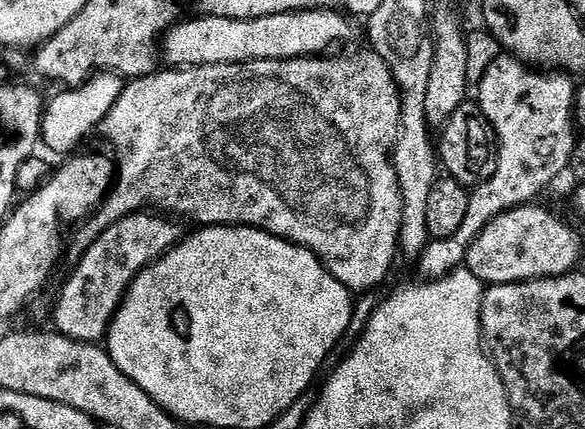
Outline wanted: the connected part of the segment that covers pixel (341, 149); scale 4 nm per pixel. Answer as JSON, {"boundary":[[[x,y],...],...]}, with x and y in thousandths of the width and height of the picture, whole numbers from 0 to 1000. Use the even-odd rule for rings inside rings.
{"boundary":[[[621,107],[614,121],[591,121],[586,131],[571,131],[578,126],[552,126],[547,131],[515,131],[513,135],[499,135],[497,140],[432,140],[422,149],[378,149],[376,154],[349,154],[347,159],[308,159],[303,163],[277,163],[262,177],[241,177],[238,186],[224,186],[214,198],[205,219],[205,228],[198,228],[198,247],[191,247],[191,256],[185,256],[181,268],[181,287],[174,291],[171,308],[188,324],[191,343],[202,352],[198,361],[198,417],[190,436],[188,455],[174,469],[166,494],[152,506],[125,543],[126,571],[118,571],[116,587],[121,599],[132,601],[142,587],[149,587],[157,573],[157,564],[169,545],[185,527],[191,527],[200,513],[209,513],[215,503],[222,503],[227,494],[244,490],[268,490],[277,499],[289,499],[297,508],[309,508],[313,515],[333,513],[338,527],[419,527],[424,531],[443,531],[448,541],[456,541],[467,550],[477,550],[482,559],[496,559],[501,569],[523,578],[544,599],[544,608],[556,620],[561,632],[573,643],[591,671],[598,674],[605,685],[626,685],[644,662],[653,660],[660,641],[667,634],[667,622],[674,615],[674,604],[684,597],[684,562],[687,557],[687,445],[680,431],[677,415],[677,396],[674,394],[674,333],[680,326],[680,296],[687,282],[687,226],[680,221],[680,203],[670,182],[670,163],[663,163],[663,154],[656,145],[656,135],[650,135],[650,126],[643,126],[638,112]]]}

